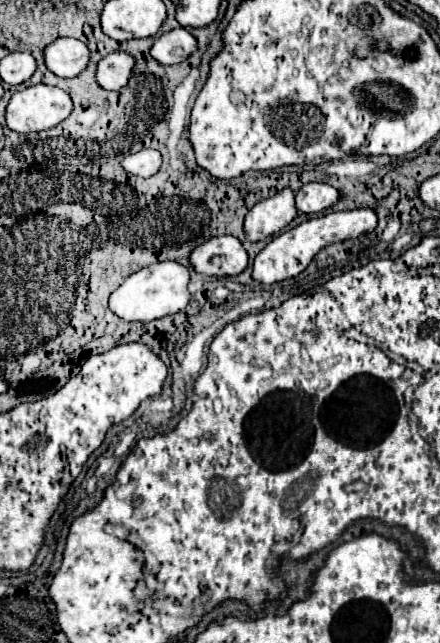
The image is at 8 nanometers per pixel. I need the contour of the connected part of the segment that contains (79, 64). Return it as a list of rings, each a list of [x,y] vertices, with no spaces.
[[[56,38],[44,48],[44,62],[48,70],[60,78],[78,76],[90,60],[86,44],[76,38]]]

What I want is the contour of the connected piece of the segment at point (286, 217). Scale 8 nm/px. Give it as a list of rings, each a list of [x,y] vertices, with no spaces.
[[[288,188],[258,202],[244,218],[244,232],[248,242],[260,242],[278,234],[296,218],[296,214],[298,210],[294,206],[294,192]]]

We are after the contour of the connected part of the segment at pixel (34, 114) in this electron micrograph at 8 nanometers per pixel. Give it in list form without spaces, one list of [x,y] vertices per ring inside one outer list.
[[[36,84],[12,94],[6,106],[6,124],[14,132],[42,132],[62,122],[72,110],[70,96],[58,86]]]

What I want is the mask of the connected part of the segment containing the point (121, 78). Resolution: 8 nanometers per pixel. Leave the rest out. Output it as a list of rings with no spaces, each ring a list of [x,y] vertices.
[[[112,52],[104,56],[96,66],[96,82],[104,90],[120,90],[130,78],[134,58],[126,52]]]

